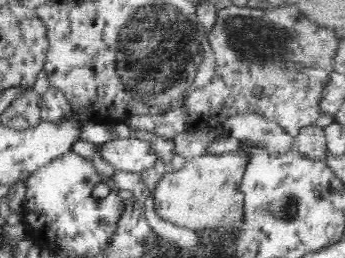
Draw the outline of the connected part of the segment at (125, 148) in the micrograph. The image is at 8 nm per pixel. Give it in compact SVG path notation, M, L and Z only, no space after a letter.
M136 137L107 141L97 145L97 148L99 155L115 170L141 174L144 170L154 168L160 160L147 142Z

